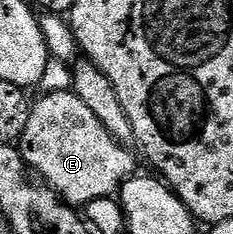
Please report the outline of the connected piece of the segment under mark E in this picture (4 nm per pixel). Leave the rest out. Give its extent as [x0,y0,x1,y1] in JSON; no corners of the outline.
[20,92,135,208]

